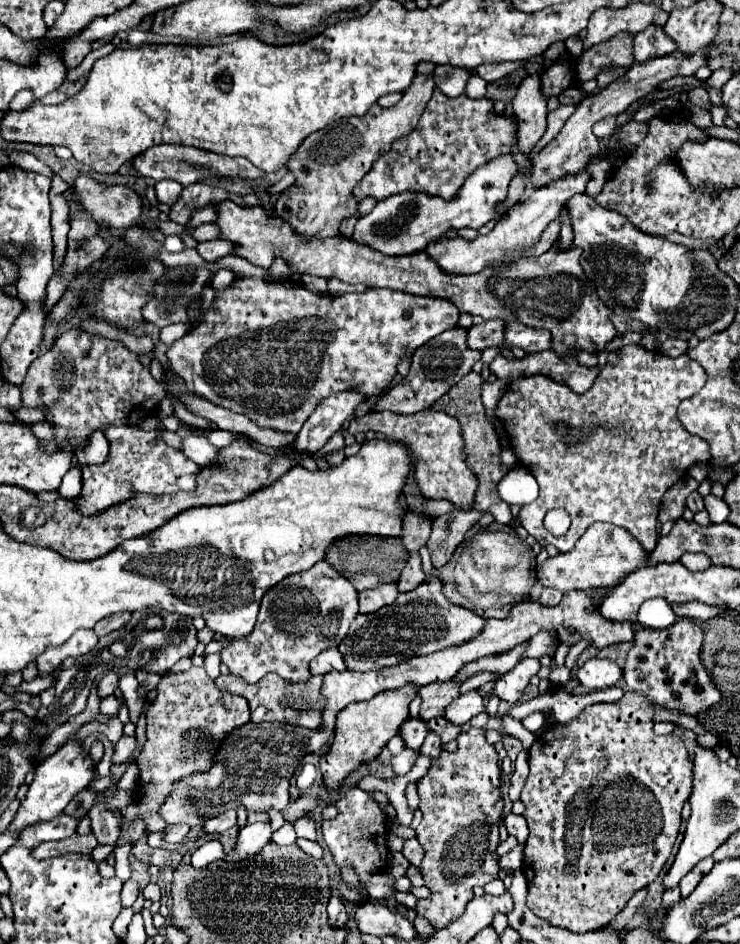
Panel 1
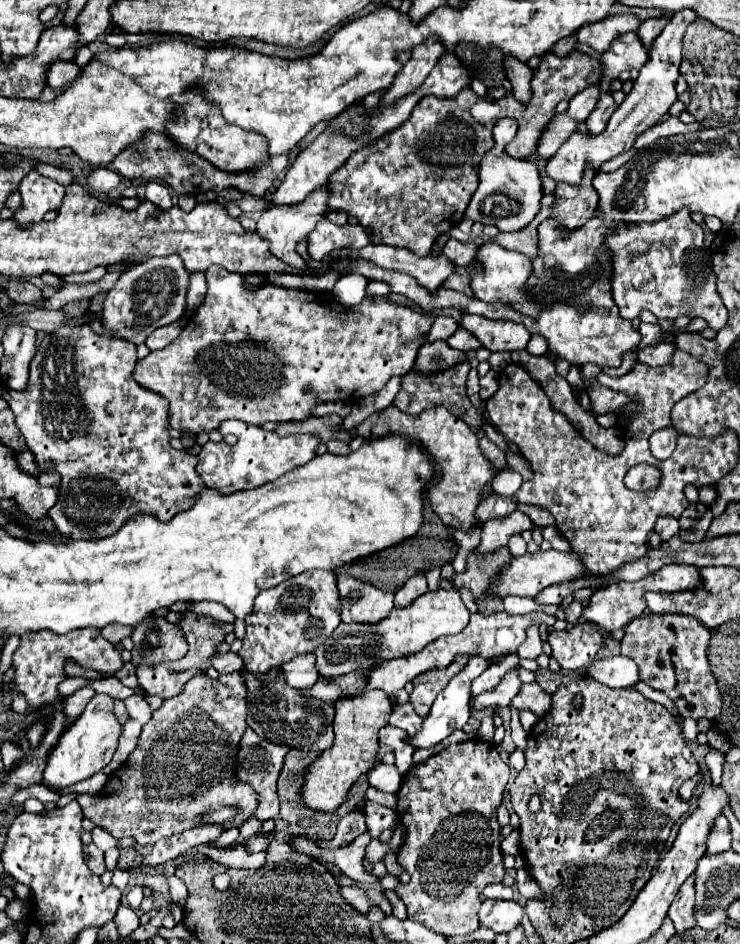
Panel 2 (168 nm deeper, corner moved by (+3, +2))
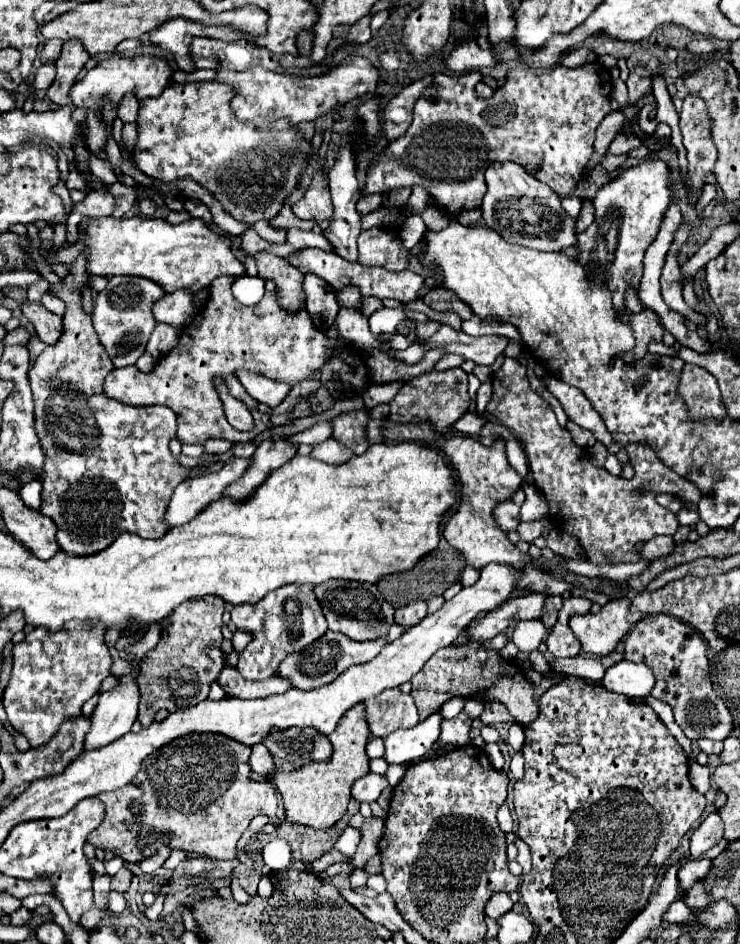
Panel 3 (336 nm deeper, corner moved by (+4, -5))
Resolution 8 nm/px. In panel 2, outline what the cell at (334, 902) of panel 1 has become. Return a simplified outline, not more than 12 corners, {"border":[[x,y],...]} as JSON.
{"border":[[342,886],[340,894],[356,912],[366,914],[372,904],[358,886]]}

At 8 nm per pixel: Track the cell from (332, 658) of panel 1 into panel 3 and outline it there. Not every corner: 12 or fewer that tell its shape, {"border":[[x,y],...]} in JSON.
{"border":[[233,667],[217,681],[225,695],[261,699],[291,689],[289,681],[271,677],[247,681]]}

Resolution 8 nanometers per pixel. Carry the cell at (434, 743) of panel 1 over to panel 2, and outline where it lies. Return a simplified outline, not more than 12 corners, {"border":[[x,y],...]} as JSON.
{"border":[[394,706],[390,726],[416,734],[422,718],[406,706]]}

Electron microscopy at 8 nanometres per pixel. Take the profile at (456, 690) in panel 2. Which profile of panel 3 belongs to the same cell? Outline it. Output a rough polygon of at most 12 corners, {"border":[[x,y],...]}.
{"border":[[441,715],[383,739],[387,763],[419,761],[439,739]]}

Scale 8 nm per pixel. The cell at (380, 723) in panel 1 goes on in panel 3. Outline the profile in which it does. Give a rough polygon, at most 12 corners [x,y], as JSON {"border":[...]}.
{"border":[[363,705],[328,736],[325,763],[275,771],[255,745],[249,765],[275,783],[285,819],[333,827],[347,811],[351,785],[369,773]]}

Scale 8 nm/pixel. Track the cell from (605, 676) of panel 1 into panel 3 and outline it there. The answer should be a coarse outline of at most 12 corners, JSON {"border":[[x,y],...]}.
{"border":[[619,661],[603,687],[629,699],[647,699],[655,677],[647,665]]}

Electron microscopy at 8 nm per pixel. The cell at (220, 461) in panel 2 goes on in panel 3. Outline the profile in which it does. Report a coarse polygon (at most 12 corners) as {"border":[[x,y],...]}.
{"border":[[231,457],[217,473],[183,481],[167,507],[167,525],[189,523],[221,499],[249,459]]}

